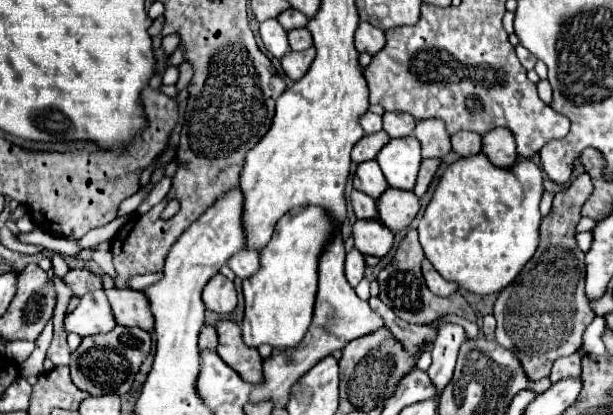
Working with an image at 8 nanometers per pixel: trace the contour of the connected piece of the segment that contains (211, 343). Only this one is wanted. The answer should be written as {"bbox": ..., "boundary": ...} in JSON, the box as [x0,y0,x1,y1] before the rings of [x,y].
{"bbox":[198,327,218,351],"boundary":[[[202,327],[198,347],[200,349],[212,349],[212,351],[216,351],[216,347],[218,347],[218,333],[216,333],[214,327]]]}

